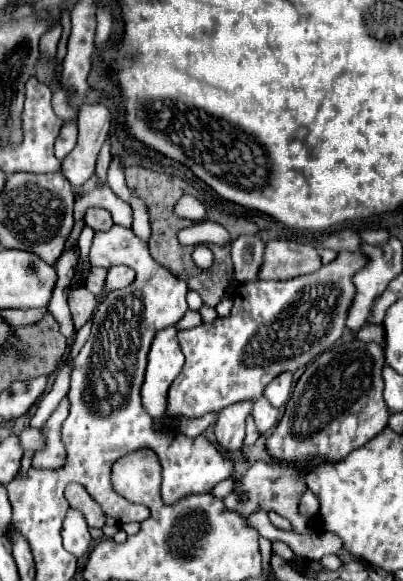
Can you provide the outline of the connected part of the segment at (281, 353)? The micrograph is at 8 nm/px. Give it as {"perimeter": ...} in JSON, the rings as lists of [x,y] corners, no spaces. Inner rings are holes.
{"perimeter":[[[339,251],[337,259],[323,265],[319,271],[301,275],[289,281],[247,281],[239,283],[235,289],[235,303],[227,317],[217,317],[213,323],[201,323],[193,329],[179,331],[179,345],[185,355],[185,365],[181,375],[173,381],[167,399],[167,411],[173,417],[201,417],[209,411],[221,411],[233,403],[253,399],[263,395],[267,383],[271,383],[279,373],[295,373],[305,369],[319,353],[331,349],[345,331],[347,309],[351,307],[351,297],[355,297],[355,285],[351,277],[367,265],[367,255],[361,251]]]}

